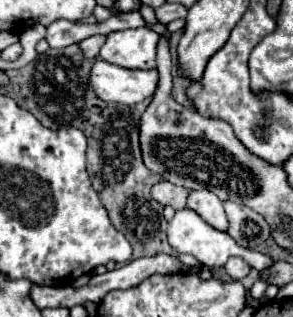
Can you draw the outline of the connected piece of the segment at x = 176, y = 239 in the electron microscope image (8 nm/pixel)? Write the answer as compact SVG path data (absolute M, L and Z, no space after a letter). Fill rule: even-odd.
M183 208L183 210L175 212L173 220L167 226L167 240L169 240L173 250L195 256L207 268L221 268L231 256L243 258L251 268L257 268L257 270L265 270L273 264L273 260L269 256L265 256L261 252L255 252L255 250L249 250L249 248L241 248L227 232L219 232L219 230L211 228L197 212L193 212L189 208ZM243 252L245 252L245 256L243 256Z

